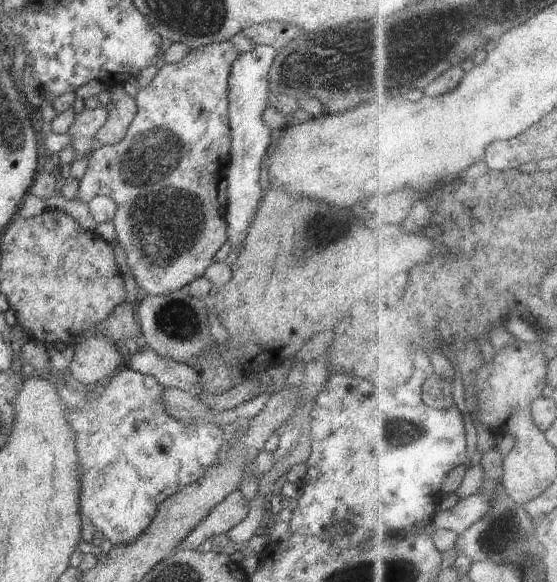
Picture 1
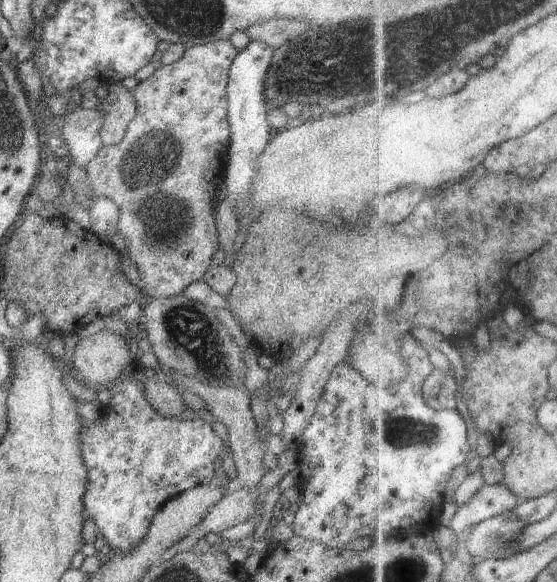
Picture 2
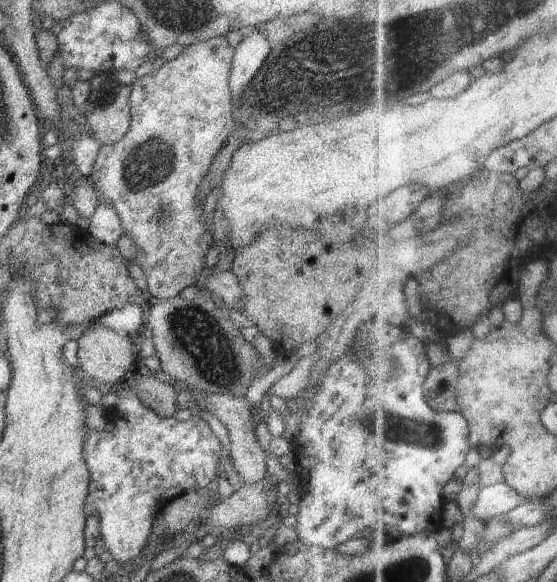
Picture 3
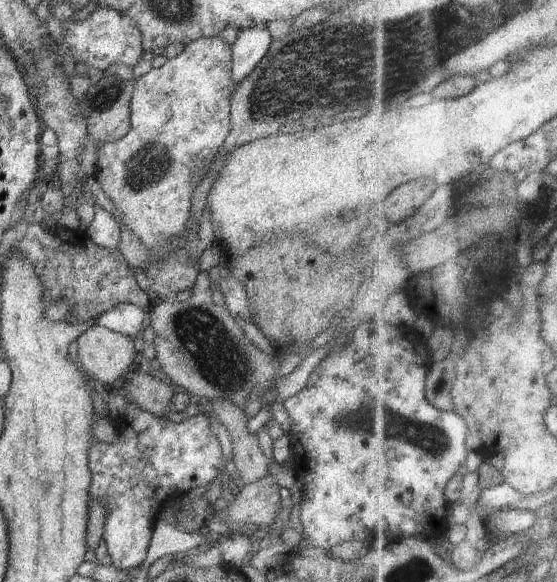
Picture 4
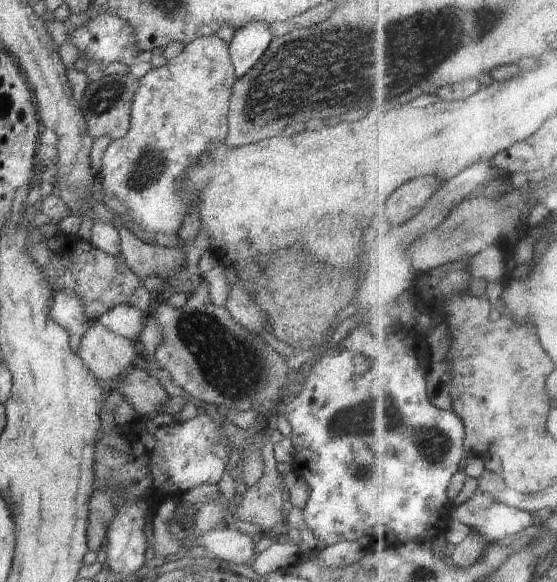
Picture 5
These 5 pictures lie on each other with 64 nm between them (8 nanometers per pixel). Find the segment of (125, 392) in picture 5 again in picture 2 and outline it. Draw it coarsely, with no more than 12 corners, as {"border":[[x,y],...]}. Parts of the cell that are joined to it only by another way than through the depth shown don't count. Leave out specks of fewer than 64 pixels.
{"border":[[148,380],[144,398],[160,416],[180,419],[187,409],[179,389]]}

